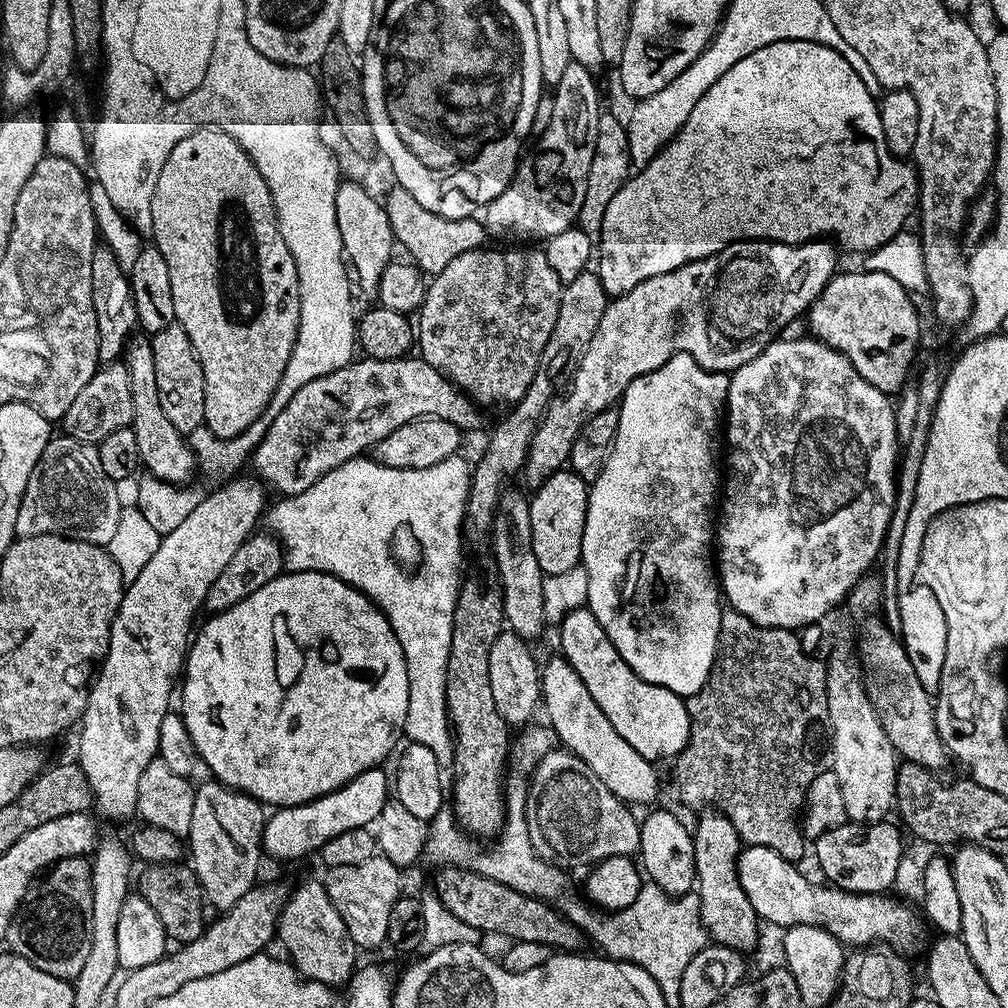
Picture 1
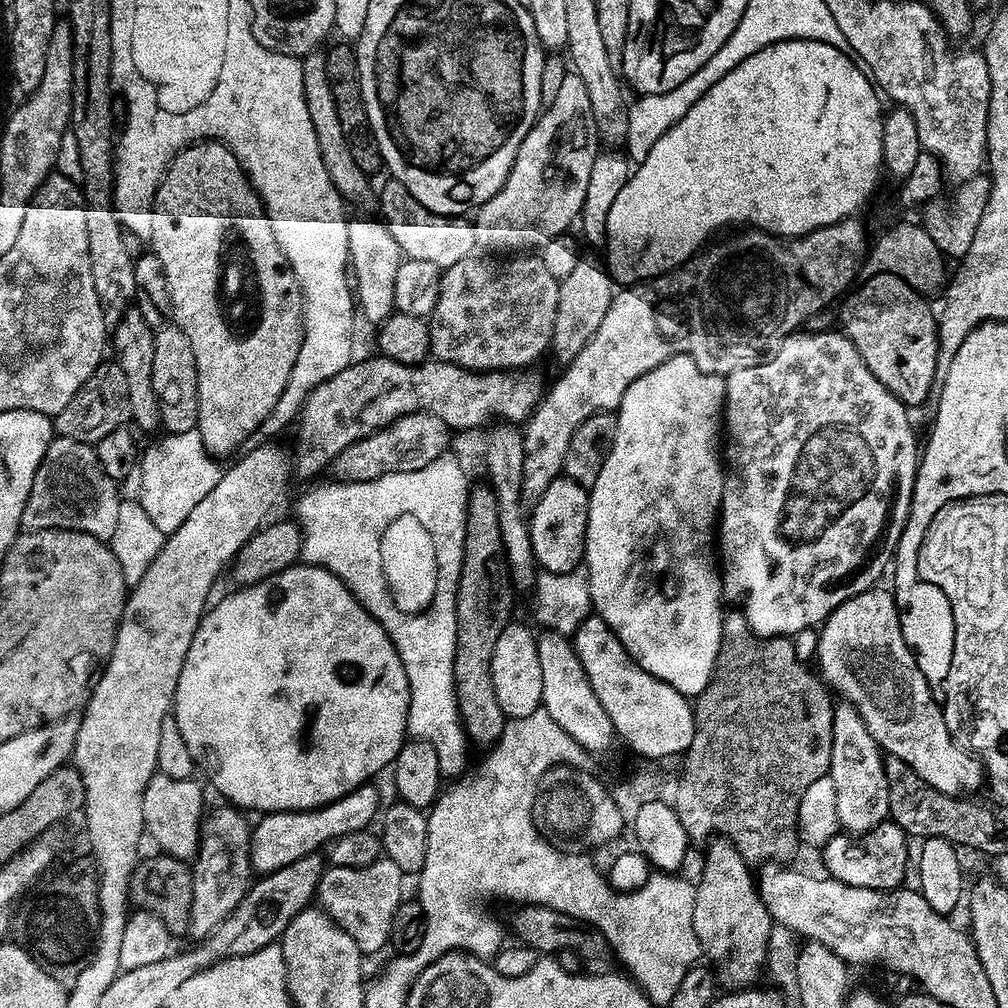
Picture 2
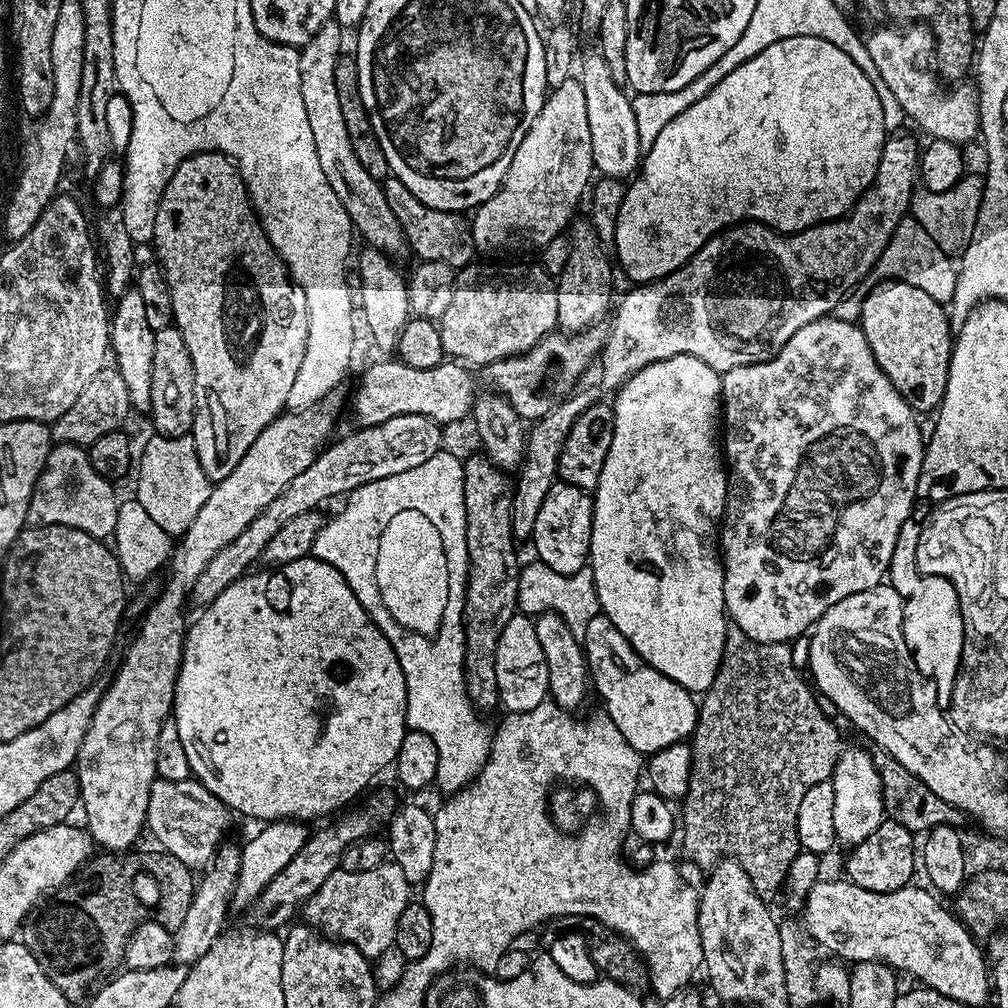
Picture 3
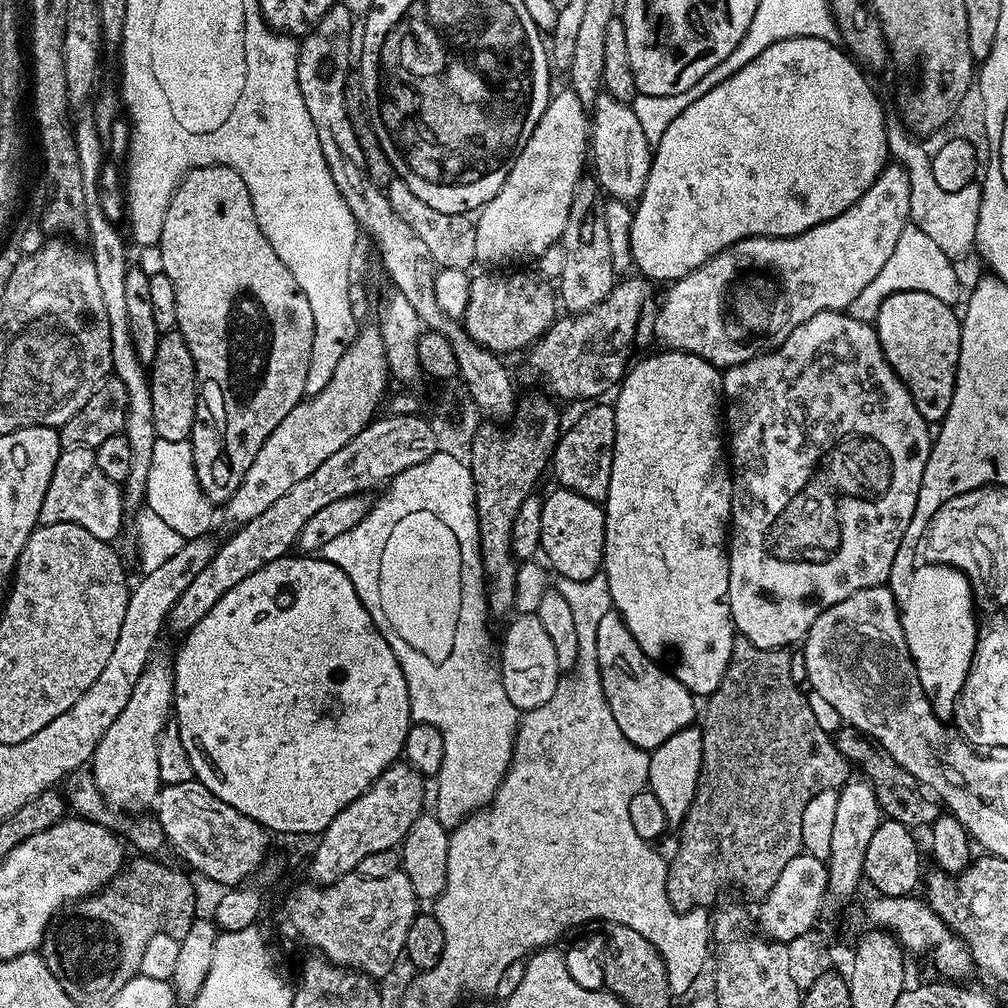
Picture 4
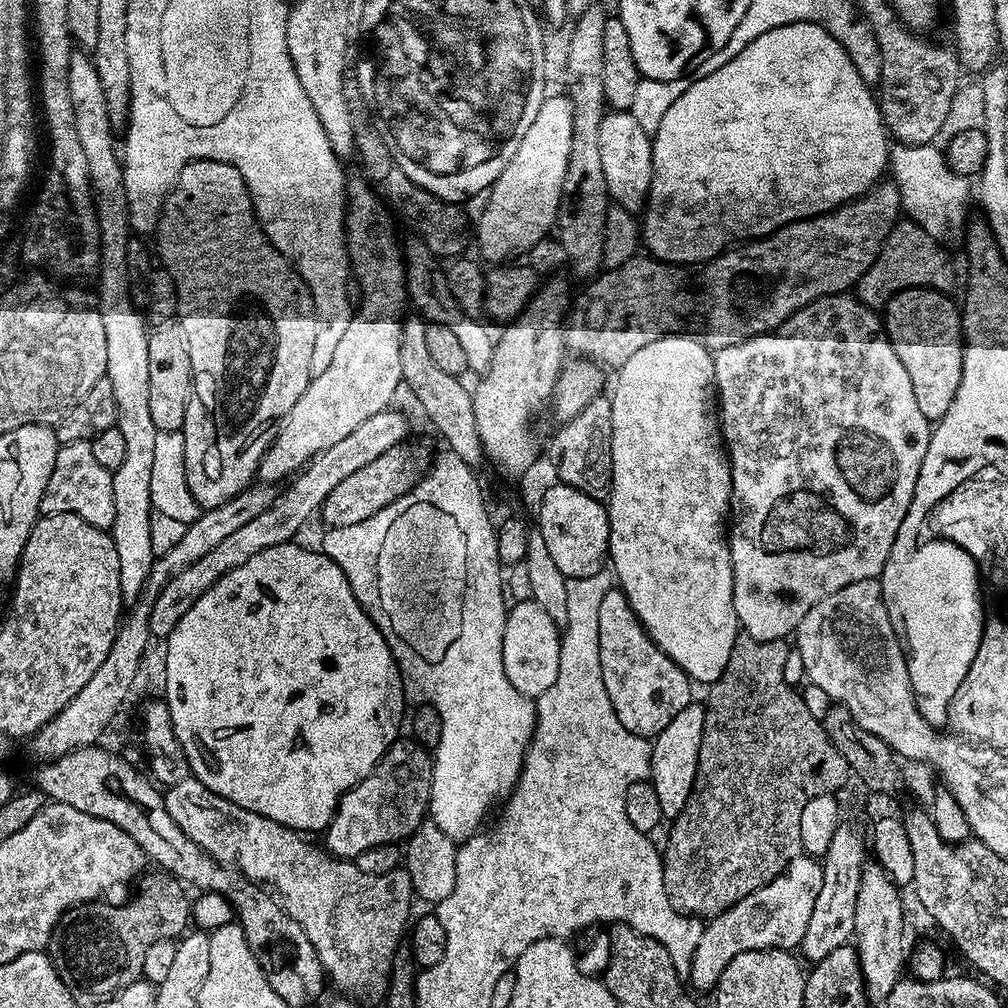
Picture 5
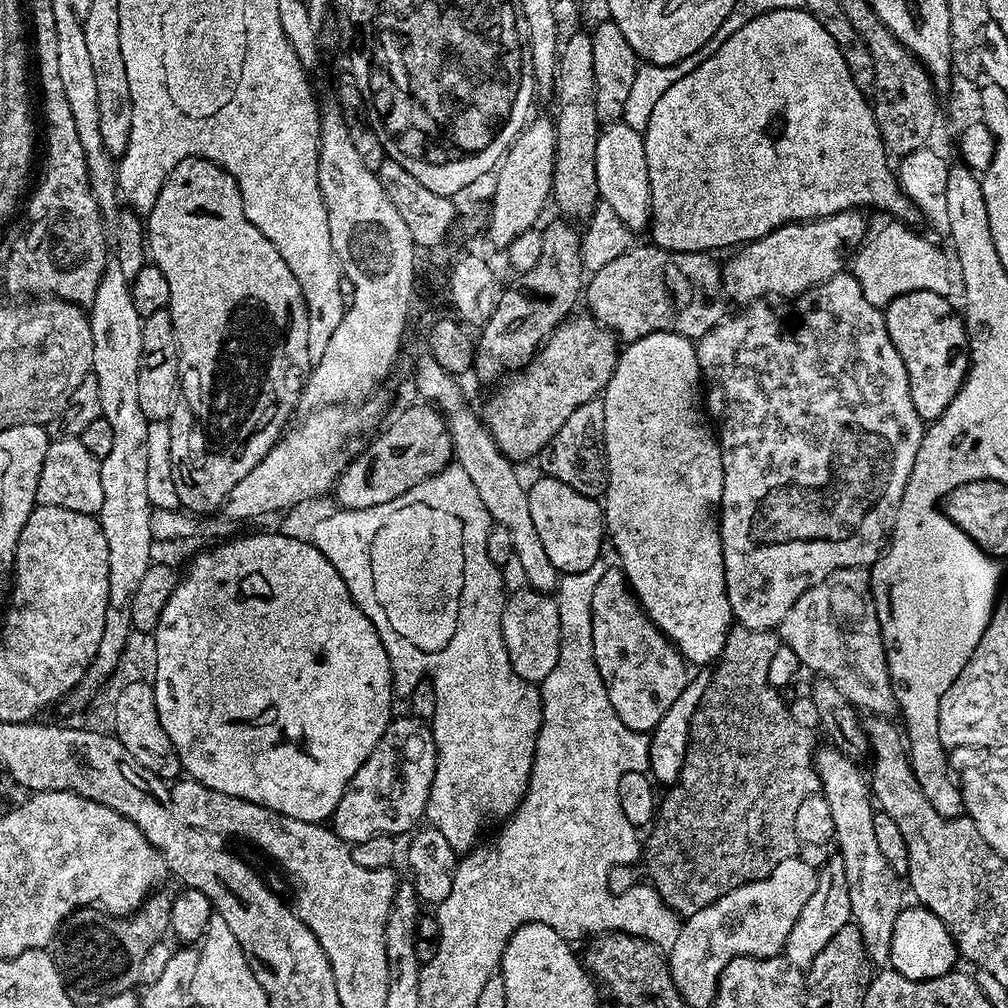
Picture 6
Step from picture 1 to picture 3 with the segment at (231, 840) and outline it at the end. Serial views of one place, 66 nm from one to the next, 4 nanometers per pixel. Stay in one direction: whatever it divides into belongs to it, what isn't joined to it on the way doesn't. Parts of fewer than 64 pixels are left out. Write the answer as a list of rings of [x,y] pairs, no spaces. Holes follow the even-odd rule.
[[[221,843],[212,860],[199,873],[194,884],[190,910],[186,910],[186,918],[182,918],[182,926],[174,930],[174,960],[177,965],[191,966],[214,946],[214,942],[225,931],[224,919],[230,916],[229,904],[232,892],[238,882],[240,868],[241,845]]]

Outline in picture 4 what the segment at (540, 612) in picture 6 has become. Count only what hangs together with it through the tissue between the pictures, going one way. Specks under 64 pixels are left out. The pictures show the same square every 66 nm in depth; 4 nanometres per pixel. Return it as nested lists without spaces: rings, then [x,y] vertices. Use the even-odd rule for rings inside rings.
[[[519,613],[512,618],[508,629],[504,632],[504,645],[500,648],[498,671],[510,702],[514,702],[517,710],[527,710],[544,703],[556,687],[562,669],[554,654],[554,642],[550,642],[550,637],[546,635],[542,622],[538,622],[536,613]]]

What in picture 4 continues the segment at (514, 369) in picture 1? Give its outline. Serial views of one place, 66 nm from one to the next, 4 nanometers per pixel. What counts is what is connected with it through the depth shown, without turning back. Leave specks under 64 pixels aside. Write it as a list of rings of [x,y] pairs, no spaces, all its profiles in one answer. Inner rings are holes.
[[[480,270],[477,276],[473,275],[468,281],[468,305],[464,307],[464,314],[462,317],[462,323],[464,329],[468,332],[469,336],[473,336],[481,346],[488,348],[491,352],[497,354],[505,354],[504,352],[512,352],[515,348],[527,349],[529,345],[540,339],[549,328],[552,327],[554,321],[557,319],[558,313],[556,313],[556,308],[558,309],[558,296],[552,288],[539,276],[536,272],[488,272],[492,270]]]

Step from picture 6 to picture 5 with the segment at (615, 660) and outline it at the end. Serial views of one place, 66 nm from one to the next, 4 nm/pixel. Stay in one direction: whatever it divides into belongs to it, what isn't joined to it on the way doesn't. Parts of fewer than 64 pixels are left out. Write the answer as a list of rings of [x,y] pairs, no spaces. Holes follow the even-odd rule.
[[[612,586],[602,594],[598,606],[598,658],[602,666],[602,682],[606,686],[606,694],[610,694],[610,702],[614,706],[614,714],[618,714],[618,722],[626,726],[634,734],[645,738],[652,738],[660,730],[674,709],[683,698],[683,692],[690,688],[690,681],[684,672],[667,654],[659,648],[644,625],[628,605],[628,600],[619,587]]]

